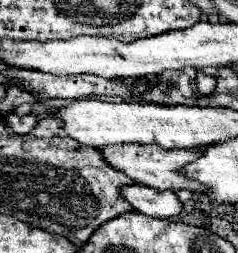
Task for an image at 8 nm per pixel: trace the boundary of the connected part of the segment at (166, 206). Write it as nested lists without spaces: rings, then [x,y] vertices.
[[[131,184],[121,188],[121,196],[131,204],[133,210],[153,218],[171,218],[171,216],[177,216],[183,208],[183,204],[179,202],[173,190],[159,192],[155,188]]]

